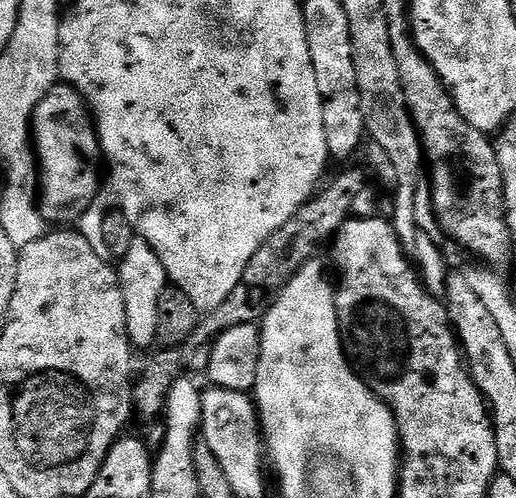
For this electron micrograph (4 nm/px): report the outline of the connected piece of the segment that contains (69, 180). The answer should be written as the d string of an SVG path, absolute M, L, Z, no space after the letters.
M60 82L51 87L45 98L41 98L33 117L33 147L41 173L44 217L51 222L56 220L59 226L70 225L67 224L70 220L79 220L83 215L86 217L99 192L101 149L95 121L77 89Z

